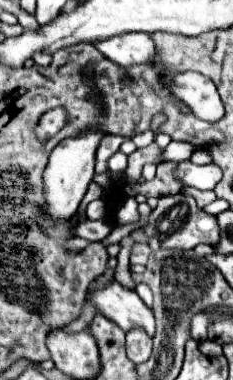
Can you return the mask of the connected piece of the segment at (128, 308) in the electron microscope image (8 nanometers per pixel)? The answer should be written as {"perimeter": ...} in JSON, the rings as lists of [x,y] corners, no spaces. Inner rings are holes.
{"perimeter":[[[117,280],[107,282],[101,288],[89,290],[91,302],[97,314],[107,316],[107,320],[115,322],[121,330],[129,330],[135,326],[143,326],[149,336],[155,332],[155,318],[151,308],[143,304],[135,290],[121,286]]]}

